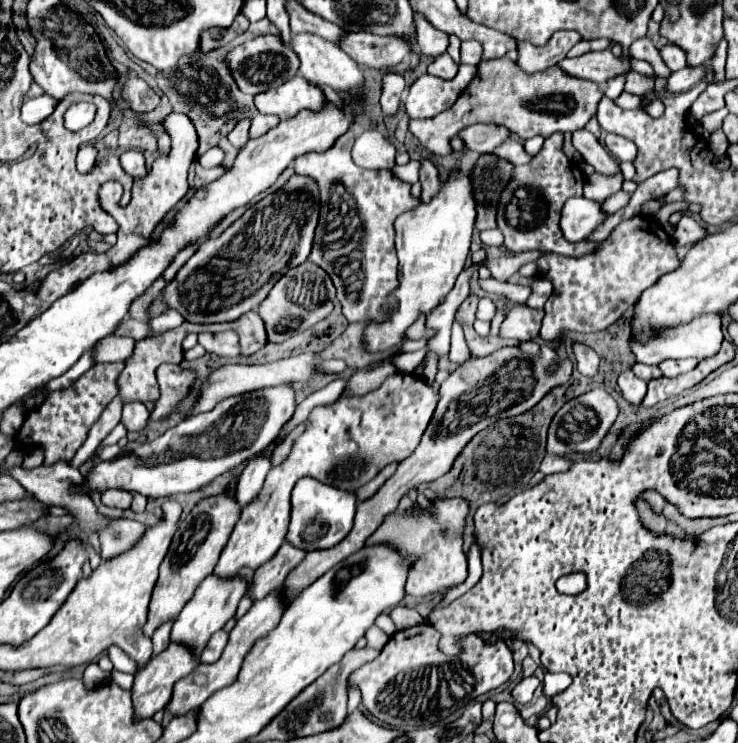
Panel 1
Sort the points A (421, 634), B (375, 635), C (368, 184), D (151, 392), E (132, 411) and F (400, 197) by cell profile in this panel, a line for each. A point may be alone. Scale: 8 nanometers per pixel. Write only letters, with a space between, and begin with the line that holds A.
A
B
C F
D
E

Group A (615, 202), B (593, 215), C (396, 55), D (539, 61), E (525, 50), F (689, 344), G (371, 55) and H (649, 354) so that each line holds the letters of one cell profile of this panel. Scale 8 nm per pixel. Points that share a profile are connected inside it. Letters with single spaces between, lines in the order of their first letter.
A
B
C G
D E
F H

